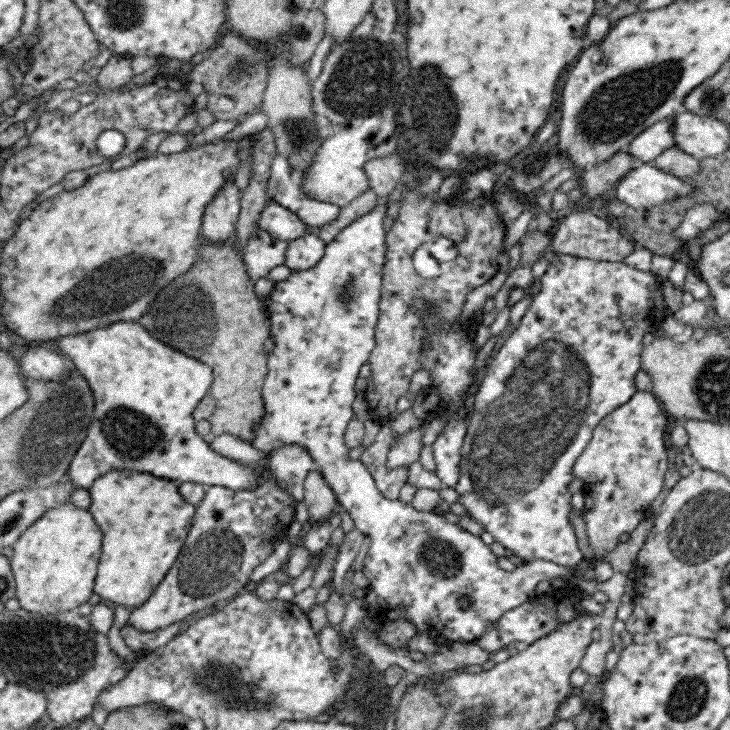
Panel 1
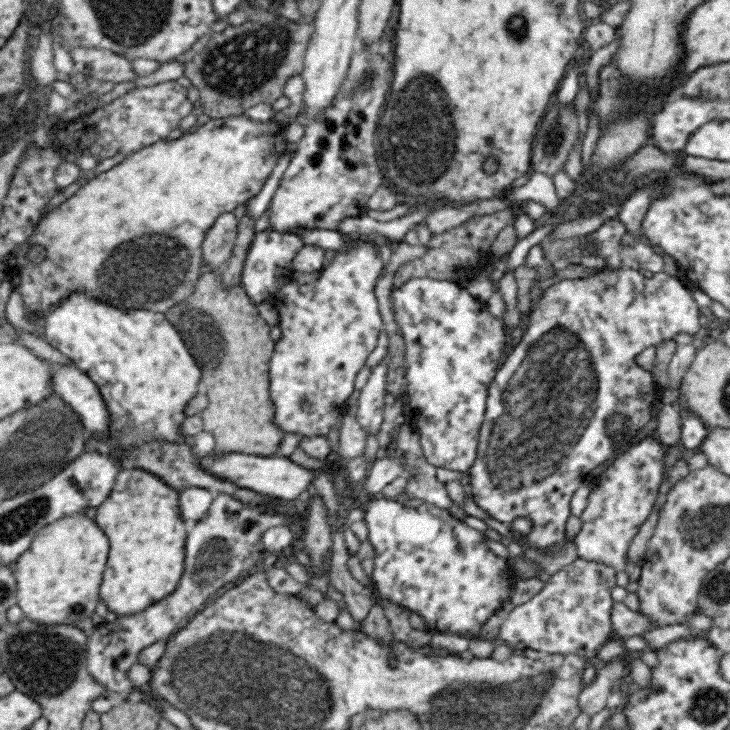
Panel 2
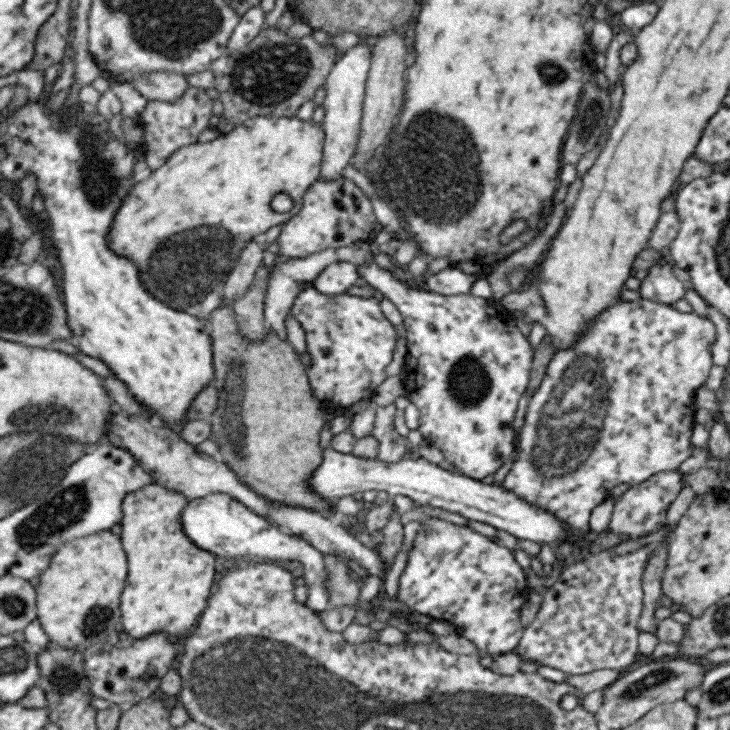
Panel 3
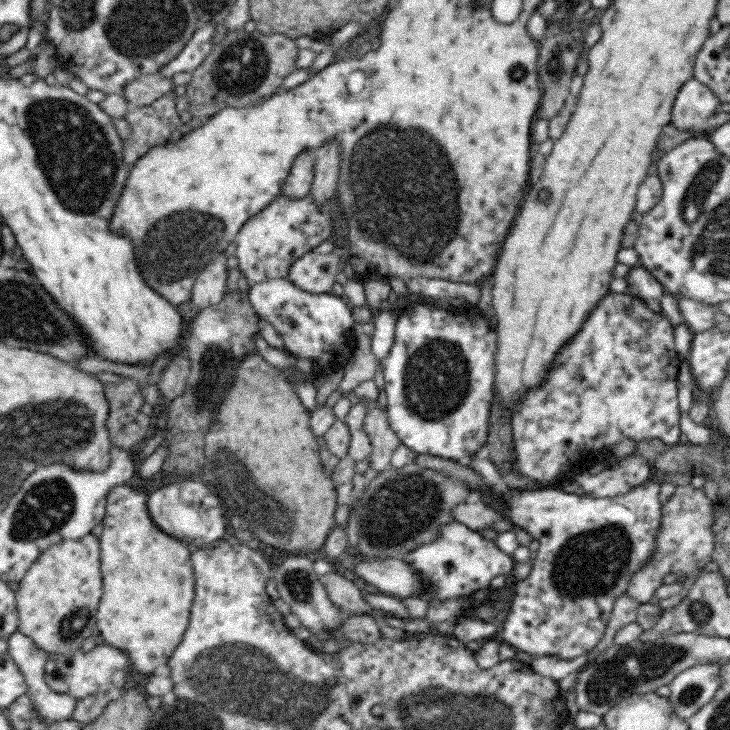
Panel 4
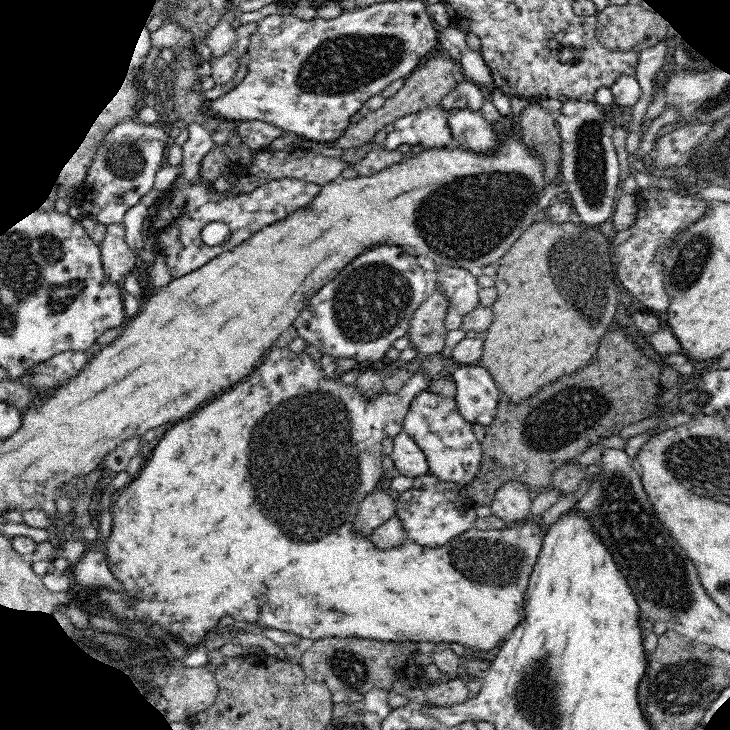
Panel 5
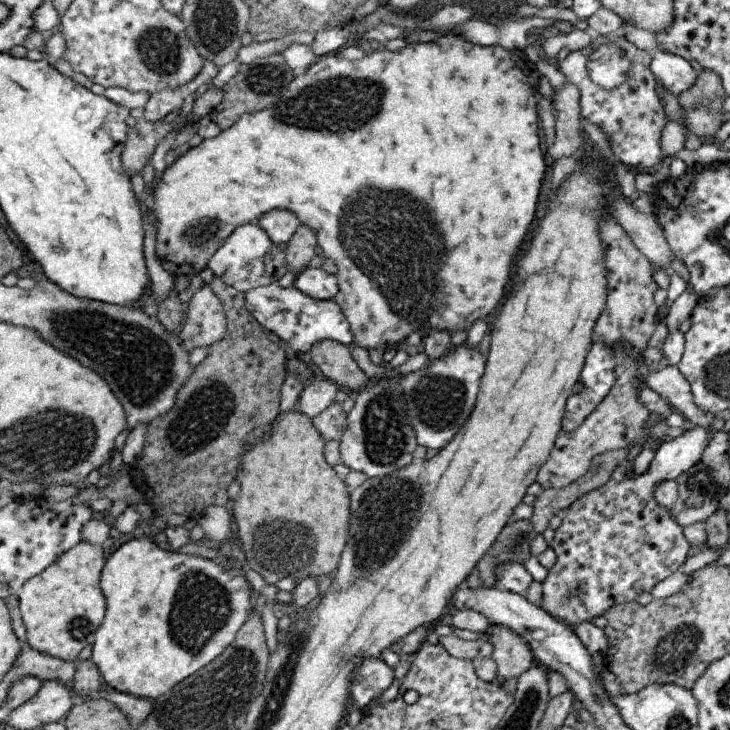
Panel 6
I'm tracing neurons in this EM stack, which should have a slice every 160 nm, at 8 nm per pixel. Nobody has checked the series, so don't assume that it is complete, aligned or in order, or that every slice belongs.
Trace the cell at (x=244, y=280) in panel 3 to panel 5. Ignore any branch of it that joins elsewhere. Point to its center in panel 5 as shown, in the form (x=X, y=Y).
(x=511, y=503)

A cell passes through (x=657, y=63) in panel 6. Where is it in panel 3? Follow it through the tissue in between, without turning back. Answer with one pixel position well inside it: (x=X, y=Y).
(x=728, y=131)

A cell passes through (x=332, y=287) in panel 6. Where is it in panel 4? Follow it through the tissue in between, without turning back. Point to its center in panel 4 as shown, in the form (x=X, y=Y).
(x=314, y=273)

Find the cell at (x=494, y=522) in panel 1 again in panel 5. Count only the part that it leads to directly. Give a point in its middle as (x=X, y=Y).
(x=192, y=202)

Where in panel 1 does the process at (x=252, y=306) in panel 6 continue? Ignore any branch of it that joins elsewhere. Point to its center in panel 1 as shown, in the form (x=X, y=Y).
(x=323, y=321)

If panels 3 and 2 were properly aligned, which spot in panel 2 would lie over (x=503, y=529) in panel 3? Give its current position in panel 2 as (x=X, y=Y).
(x=482, y=515)

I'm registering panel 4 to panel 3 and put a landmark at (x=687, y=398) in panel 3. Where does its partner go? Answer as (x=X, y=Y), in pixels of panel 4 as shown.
(x=662, y=379)

